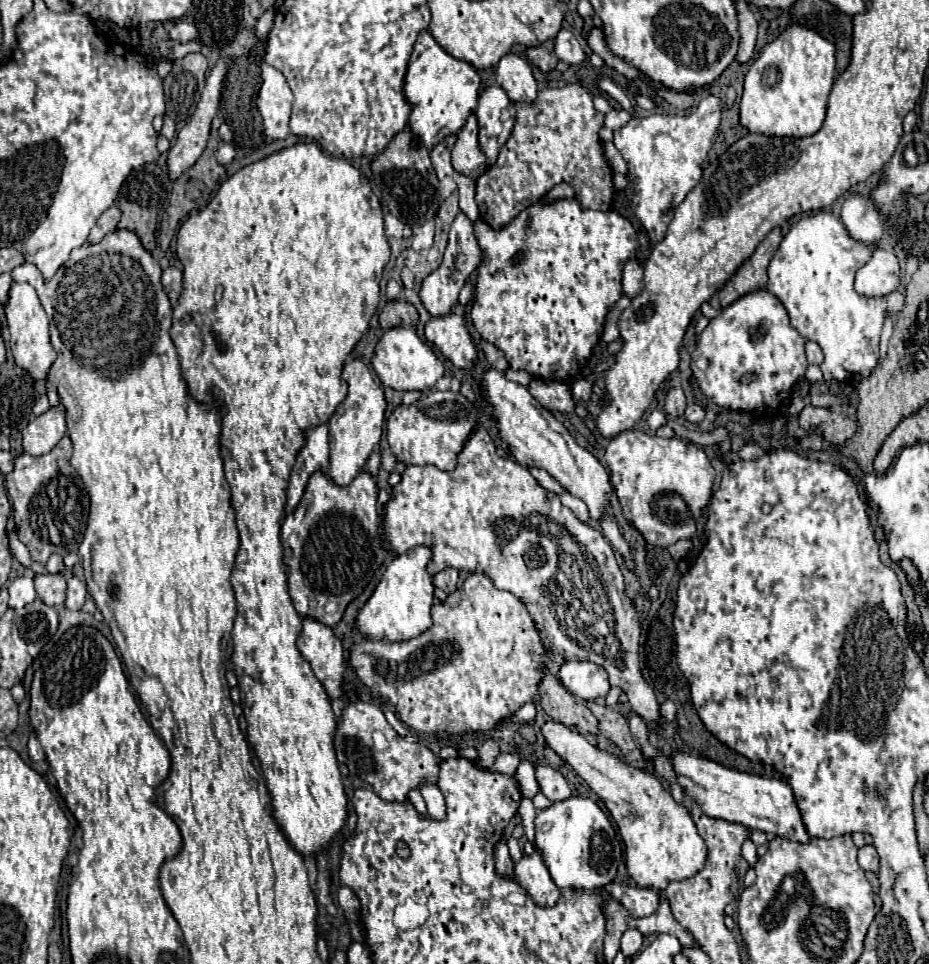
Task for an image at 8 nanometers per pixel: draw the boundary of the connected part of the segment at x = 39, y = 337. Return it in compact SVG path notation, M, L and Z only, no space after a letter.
M13 283L11 291L9 291L9 301L5 305L5 315L7 315L7 323L9 323L9 333L11 333L9 345L11 345L15 363L21 369L25 369L29 373L29 377L45 379L57 353L53 351L53 347L49 343L49 319L39 303L35 289L29 283Z

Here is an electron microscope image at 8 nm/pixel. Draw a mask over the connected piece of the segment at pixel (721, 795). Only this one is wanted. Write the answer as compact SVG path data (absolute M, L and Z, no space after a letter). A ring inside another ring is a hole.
M673 751L669 755L669 761L673 765L677 783L703 809L705 815L741 823L749 829L765 831L771 837L779 835L779 837L787 837L787 839L799 841L799 843L807 843L811 839L801 821L793 791L785 781L727 769L711 759L695 757L695 755L689 755L683 751Z

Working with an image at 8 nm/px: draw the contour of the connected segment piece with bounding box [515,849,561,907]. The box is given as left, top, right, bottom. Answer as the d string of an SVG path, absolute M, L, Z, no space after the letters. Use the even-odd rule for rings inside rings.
M537 849L533 855L523 855L523 859L515 865L515 881L541 907L553 907L561 897L561 889L549 877Z

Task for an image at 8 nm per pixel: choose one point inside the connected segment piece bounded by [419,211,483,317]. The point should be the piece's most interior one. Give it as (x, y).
(439, 290)

